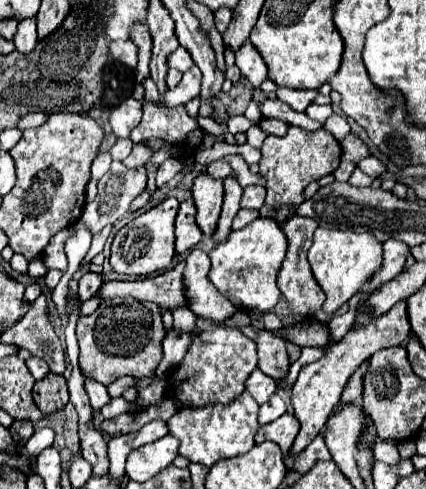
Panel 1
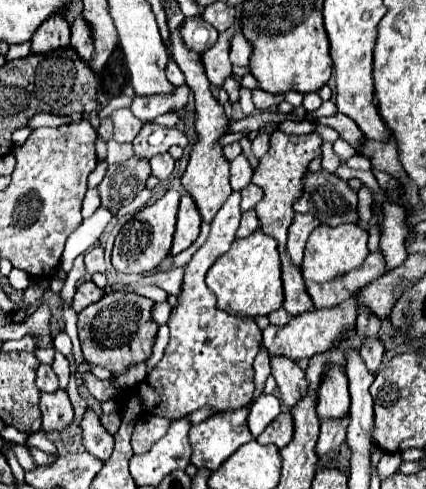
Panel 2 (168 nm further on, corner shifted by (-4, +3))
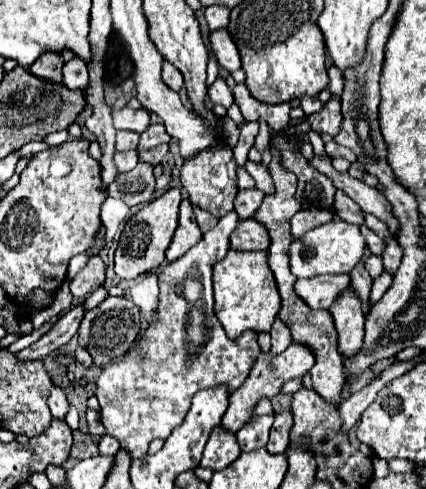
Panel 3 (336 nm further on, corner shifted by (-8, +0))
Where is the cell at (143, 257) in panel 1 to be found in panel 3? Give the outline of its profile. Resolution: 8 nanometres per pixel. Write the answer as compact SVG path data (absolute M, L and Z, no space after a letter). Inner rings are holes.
M178 188L166 190L162 196L146 204L142 210L138 210L124 226L120 234L120 244L116 250L116 264L114 272L124 280L134 280L140 274L146 274L154 268L158 268L164 262L164 252L174 236L174 230L178 226L178 204L182 196Z

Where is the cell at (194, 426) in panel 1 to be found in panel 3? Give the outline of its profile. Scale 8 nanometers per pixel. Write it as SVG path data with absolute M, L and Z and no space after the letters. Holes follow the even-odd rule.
M216 426L206 442L200 466L210 470L224 470L238 456L240 456L240 446L236 442L236 436L226 432L222 426Z

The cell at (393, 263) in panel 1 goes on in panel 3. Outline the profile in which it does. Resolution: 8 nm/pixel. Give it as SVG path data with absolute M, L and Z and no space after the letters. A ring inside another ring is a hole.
M324 274L308 280L296 280L294 292L310 306L310 308L330 308L330 304L340 296L340 292L350 284L350 276L346 274Z

